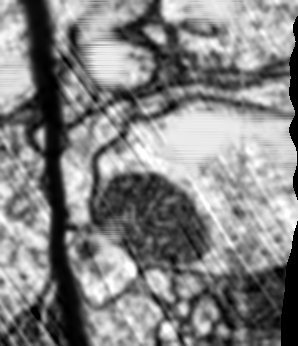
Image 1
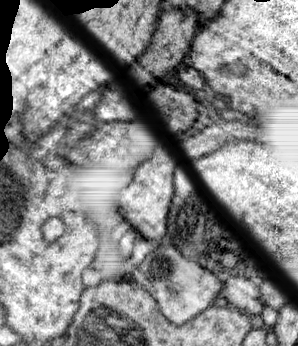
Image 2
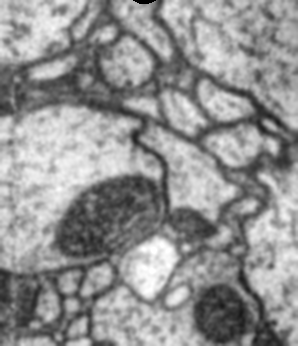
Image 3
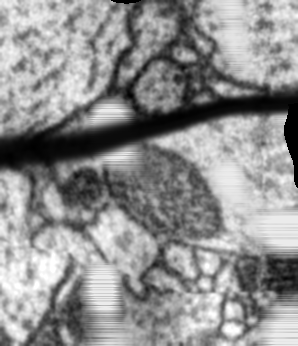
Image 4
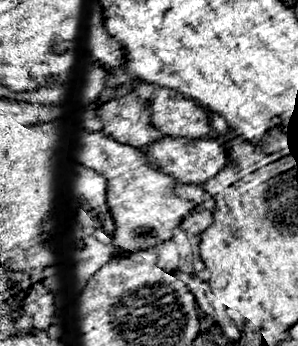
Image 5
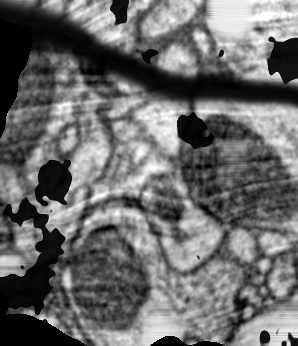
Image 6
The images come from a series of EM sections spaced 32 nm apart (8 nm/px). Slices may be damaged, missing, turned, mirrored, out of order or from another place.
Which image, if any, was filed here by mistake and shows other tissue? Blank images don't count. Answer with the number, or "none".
none

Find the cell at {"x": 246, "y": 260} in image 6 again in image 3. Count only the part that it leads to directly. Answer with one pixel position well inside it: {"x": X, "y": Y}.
{"x": 97, "y": 278}

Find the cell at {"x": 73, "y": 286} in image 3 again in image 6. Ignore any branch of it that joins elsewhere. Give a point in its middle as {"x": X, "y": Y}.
{"x": 273, "y": 244}

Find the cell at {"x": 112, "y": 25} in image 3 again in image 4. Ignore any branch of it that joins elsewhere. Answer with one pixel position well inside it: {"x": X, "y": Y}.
{"x": 183, "y": 55}

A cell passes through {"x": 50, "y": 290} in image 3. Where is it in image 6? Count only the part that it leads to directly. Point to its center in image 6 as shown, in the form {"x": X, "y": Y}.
{"x": 281, "y": 281}

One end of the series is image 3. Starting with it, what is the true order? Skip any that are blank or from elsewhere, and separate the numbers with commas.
3, 4, 5, 1, 2, 6

